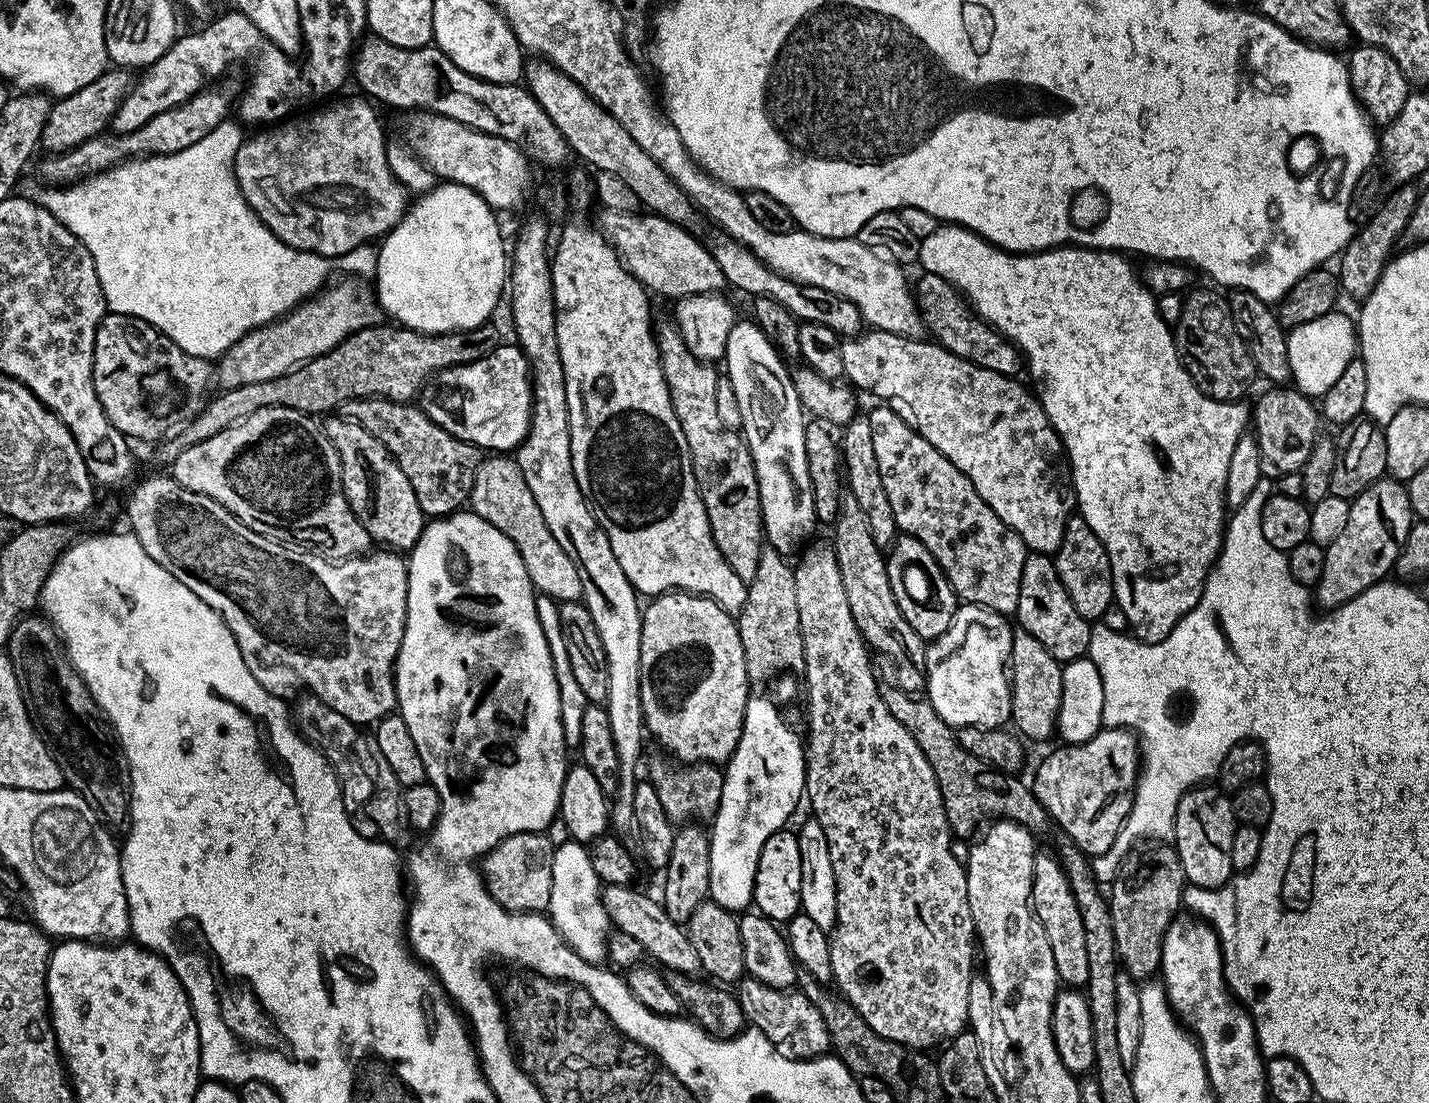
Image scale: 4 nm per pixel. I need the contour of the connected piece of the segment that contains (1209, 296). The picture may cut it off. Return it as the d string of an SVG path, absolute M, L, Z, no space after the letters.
M1208 288L1191 292L1184 296L1182 318L1178 318L1174 326L1180 360L1184 363L1185 370L1191 374L1192 380L1208 396L1216 400L1239 401L1252 376L1257 375L1257 370L1252 364L1248 348L1234 326L1228 301L1223 295L1219 296L1219 291L1211 292Z

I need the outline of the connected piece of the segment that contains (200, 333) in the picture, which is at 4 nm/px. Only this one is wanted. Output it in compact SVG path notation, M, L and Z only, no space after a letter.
M225 122L210 130L202 142L194 142L194 146L186 146L186 150L178 150L178 154L169 156L146 156L133 158L117 164L115 168L107 168L96 176L88 176L76 184L67 186L41 186L32 184L27 195L35 204L41 204L70 234L74 234L90 250L90 258L94 258L94 266L98 270L98 282L102 286L104 303L108 312L126 314L134 318L142 318L147 324L152 324L166 338L173 340L186 354L194 354L203 360L215 361L230 350L236 342L254 328L262 327L282 316L287 316L301 301L305 301L329 283L332 268L329 257L319 256L316 252L303 252L291 248L278 239L273 232L258 218L258 214L246 202L242 190L236 181L236 155L242 143L239 123Z

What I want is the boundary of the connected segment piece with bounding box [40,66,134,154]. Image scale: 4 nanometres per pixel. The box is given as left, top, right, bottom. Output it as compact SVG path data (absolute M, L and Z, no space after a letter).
M119 66L109 67L97 80L82 84L74 94L57 99L44 123L40 135L40 148L48 154L59 154L74 150L87 140L101 135L111 125L118 106L126 98L134 83L134 76L129 69Z

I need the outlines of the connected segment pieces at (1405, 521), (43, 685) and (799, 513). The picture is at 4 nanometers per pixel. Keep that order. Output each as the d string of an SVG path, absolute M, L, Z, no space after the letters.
M1385 478L1366 486L1362 494L1350 501L1346 526L1325 547L1326 566L1314 589L1315 603L1319 607L1321 604L1321 609L1331 610L1350 602L1362 590L1381 583L1387 577L1384 575L1395 569L1413 523L1408 489L1401 481Z
M28 614L14 626L6 645L6 655L16 667L20 689L26 702L26 710L32 719L32 725L40 731L44 743L59 757L60 769L64 771L65 781L80 797L95 810L97 816L109 829L123 829L130 820L132 806L132 775L126 754L120 748L120 741L108 722L108 717L101 712L98 702L90 694L86 682L78 670L68 660L68 651L56 631L51 619L40 614Z
M745 318L735 321L726 342L725 354L722 359L726 379L735 394L736 407L740 409L741 433L748 445L758 478L760 512L763 514L765 539L772 547L789 557L797 553L805 543L806 537L817 525L814 510L812 483L810 482L809 467L806 466L805 426L806 413L798 398L796 384L792 380L791 371L787 369L785 359L755 321Z

